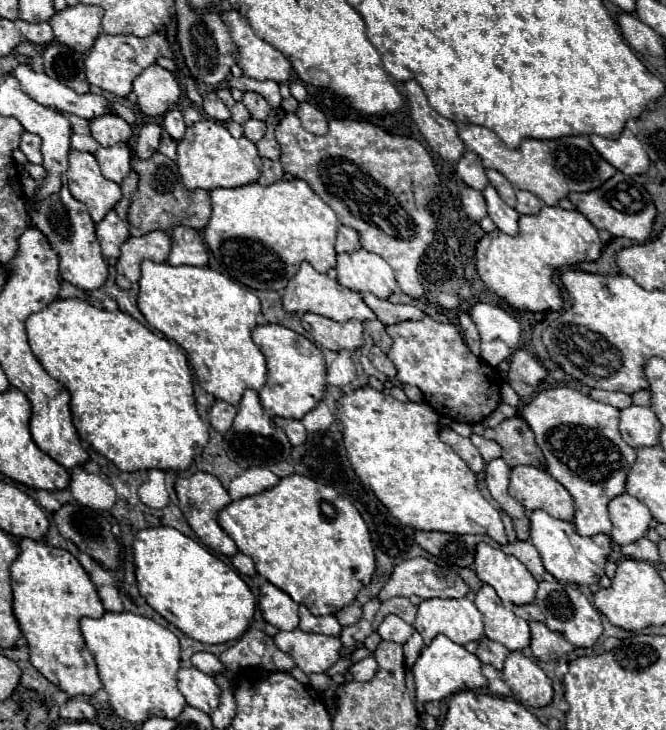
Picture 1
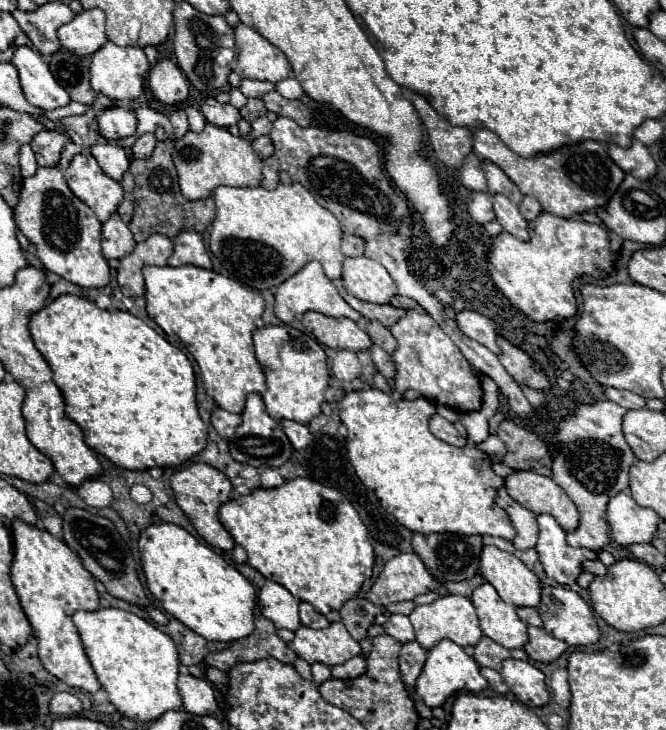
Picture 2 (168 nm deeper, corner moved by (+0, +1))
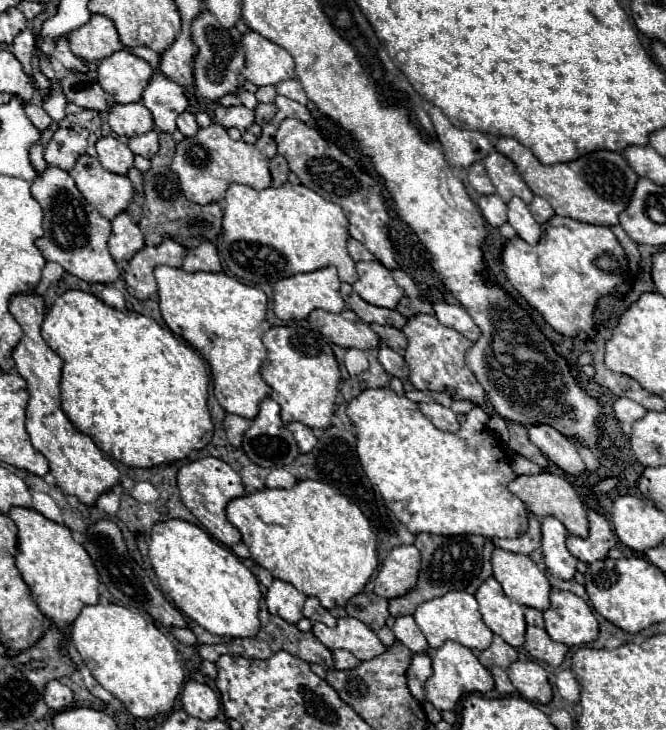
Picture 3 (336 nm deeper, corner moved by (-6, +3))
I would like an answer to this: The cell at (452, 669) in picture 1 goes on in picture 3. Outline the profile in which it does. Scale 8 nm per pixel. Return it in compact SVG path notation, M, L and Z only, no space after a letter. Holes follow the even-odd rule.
M448 640L442 648L438 648L432 654L432 676L426 682L426 700L436 708L436 710L454 710L458 698L466 692L480 692L486 694L494 688L494 680L490 672L478 662L478 658L472 654L470 648Z

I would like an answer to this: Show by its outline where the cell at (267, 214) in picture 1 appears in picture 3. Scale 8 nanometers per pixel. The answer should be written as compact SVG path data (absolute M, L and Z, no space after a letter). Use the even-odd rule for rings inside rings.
M290 182L264 190L232 184L224 202L220 256L236 278L248 284L274 286L282 278L334 264L342 282L354 284L358 280L354 260L346 250L348 220L340 206L324 200L314 190Z

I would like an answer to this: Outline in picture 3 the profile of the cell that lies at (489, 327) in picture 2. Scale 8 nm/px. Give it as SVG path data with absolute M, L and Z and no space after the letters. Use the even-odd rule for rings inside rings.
M438 302L434 306L436 310L436 318L448 326L448 328L454 328L458 330L460 334L464 334L468 340L476 342L480 338L480 328L474 324L474 320L470 318L470 314L466 312L464 306L458 306L458 304L446 304L446 302Z

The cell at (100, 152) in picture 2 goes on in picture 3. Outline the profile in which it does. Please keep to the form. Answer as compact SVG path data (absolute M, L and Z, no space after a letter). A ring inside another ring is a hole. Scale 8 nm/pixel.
M112 136L100 138L96 142L96 152L98 152L100 164L106 170L114 172L114 174L126 176L128 170L134 166L134 154L132 154L132 150L128 148L126 142L122 142L118 138L112 138Z

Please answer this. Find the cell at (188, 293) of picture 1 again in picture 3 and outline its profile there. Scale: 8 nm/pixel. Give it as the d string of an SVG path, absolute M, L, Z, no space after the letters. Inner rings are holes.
M158 266L154 270L154 276L158 282L158 302L162 318L176 336L184 338L190 346L194 346L210 364L214 396L218 404L230 414L252 420L258 414L258 402L272 394L270 386L260 376L260 366L266 358L266 348L262 344L268 308L266 294L260 288L246 286L238 278L224 272L184 272L182 268Z

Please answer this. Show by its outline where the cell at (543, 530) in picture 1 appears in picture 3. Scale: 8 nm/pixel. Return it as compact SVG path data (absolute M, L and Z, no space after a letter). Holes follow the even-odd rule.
M546 516L542 520L544 564L554 578L572 580L574 574L576 574L576 562L578 560L566 548L566 536L568 536L568 532L558 518Z

